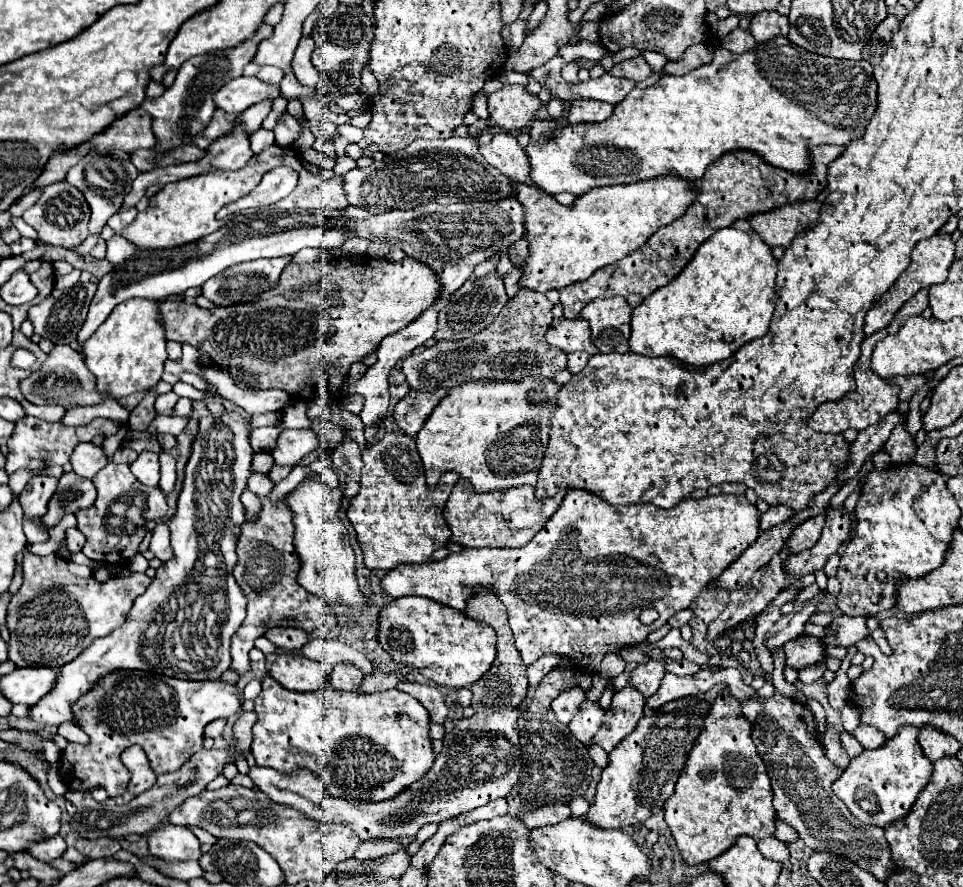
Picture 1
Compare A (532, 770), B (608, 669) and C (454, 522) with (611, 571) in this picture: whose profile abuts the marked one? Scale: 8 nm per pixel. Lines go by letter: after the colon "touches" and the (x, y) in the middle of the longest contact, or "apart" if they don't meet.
A: touches (576, 668)
B: touches (604, 656)
C: touches (528, 541)

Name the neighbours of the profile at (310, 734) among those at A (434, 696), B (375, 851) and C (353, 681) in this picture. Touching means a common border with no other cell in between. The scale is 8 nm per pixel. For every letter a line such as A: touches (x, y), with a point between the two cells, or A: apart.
A: touches (417, 701)
B: apart
C: touches (342, 690)

